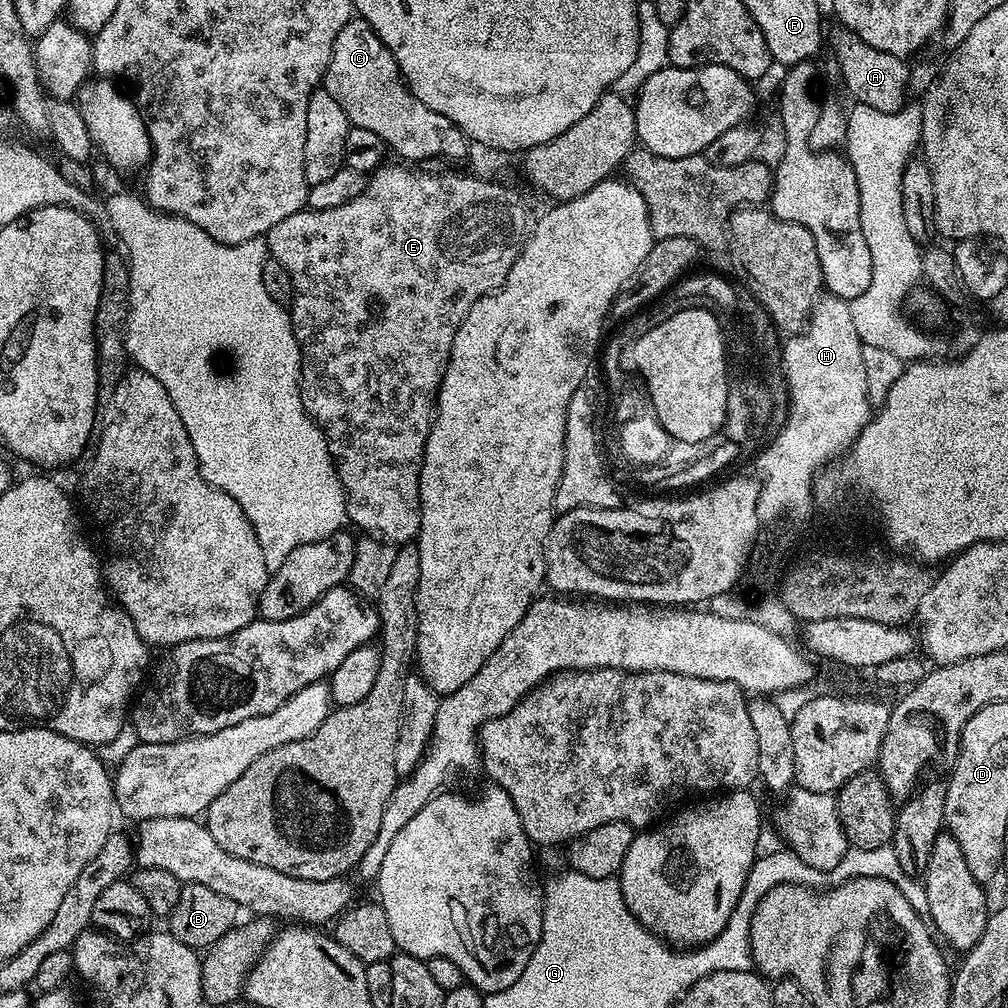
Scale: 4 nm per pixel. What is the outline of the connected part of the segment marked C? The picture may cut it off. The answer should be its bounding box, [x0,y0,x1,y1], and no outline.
[322,18,470,161]

